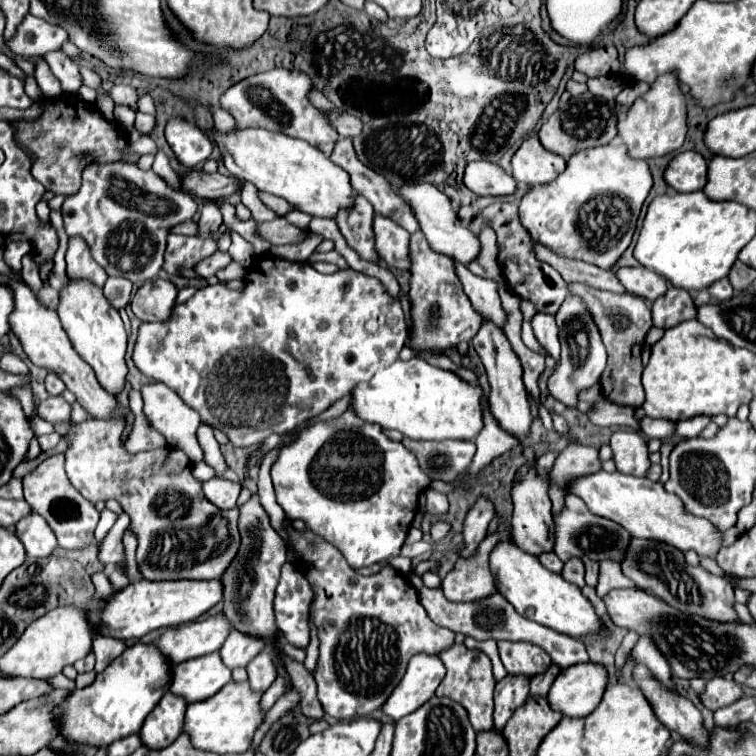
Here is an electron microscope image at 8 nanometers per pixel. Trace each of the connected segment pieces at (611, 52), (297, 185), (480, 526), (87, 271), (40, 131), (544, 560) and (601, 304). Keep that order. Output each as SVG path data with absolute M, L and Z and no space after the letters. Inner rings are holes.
M605 45L599 49L593 49L589 53L583 53L575 59L575 69L589 75L589 77L601 77L613 73L617 65L617 47Z
M237 129L231 135L215 133L215 139L221 147L221 159L233 177L241 181L251 181L259 191L283 197L289 205L293 205L301 213L307 213L309 217L335 219L341 209L351 211L355 205L355 189L351 187L349 173L345 169L339 169L339 165L333 165L317 147L309 145L307 141L293 139L283 133L271 133L267 129Z
M477 497L475 505L467 511L465 515L465 523L463 523L463 539L467 543L467 547L463 549L463 557L469 557L475 547L479 545L479 541L487 535L487 525L495 515L495 505L489 497Z
M71 237L67 247L67 275L73 281L87 279L97 287L103 287L107 281L107 273L95 263L85 241L81 237Z
M71 95L71 107L47 107L45 113L41 115L41 119L31 121L31 123L15 123L15 141L19 145L27 145L33 155L35 155L35 163L31 167L33 177L43 183L49 191L57 193L57 195L73 195L79 191L81 187L81 171L87 163L113 163L113 161L131 161L135 163L139 159L139 155L129 155L123 157L123 149L127 147L127 139L125 135L115 129L105 117L103 113L97 109L97 105L87 105L85 101L77 99L75 95ZM81 153L89 153L89 157L81 159Z
M543 553L543 555L539 557L539 561L541 561L543 567L547 567L547 569L553 571L553 573L561 573L561 571L563 571L563 563L559 561L559 557L557 557L555 553Z
M569 283L569 293L583 297L589 313L593 315L593 319L599 327L603 343L607 347L609 359L607 359L607 369L603 371L603 377L601 377L601 389L605 393L605 399L615 405L639 409L643 405L641 349L645 343L647 331L653 327L649 307L637 295L629 295L629 293L617 295L617 293L599 291L599 289L581 285L581 283Z

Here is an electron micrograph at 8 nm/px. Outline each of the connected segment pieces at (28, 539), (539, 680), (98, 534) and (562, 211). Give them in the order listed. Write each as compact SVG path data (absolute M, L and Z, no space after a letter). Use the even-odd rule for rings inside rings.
M31 513L29 517L25 517L17 523L15 535L23 543L27 557L49 557L51 551L57 547L51 527L37 513Z
M551 665L545 673L533 677L533 679L531 679L529 695L531 695L531 697L547 697L547 691L549 691L549 687L551 687L551 683L555 681L555 677L557 677L559 671L561 671L561 667Z
M103 511L100 514L99 522L94 531L95 543L100 544L105 539L105 536L109 533L109 529L113 527L115 521L117 521L117 515L113 511Z
M623 143L593 147L571 155L571 159L567 159L567 169L555 181L531 187L521 199L519 217L533 239L541 245L547 245L553 253L571 259L583 259L601 269L611 269L631 243L641 205L647 199L651 187L653 177L647 161L635 161L633 157L627 157L627 147Z

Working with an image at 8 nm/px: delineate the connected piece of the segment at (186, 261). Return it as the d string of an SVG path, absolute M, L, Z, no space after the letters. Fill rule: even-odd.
M175 235L167 237L167 251L163 261L163 271L169 275L181 275L181 269L195 269L195 265L217 251L213 239Z

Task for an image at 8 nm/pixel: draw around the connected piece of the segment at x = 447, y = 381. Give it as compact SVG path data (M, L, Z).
M413 357L409 361L397 359L393 365L377 371L367 383L359 383L353 391L353 401L351 407L355 413L371 423L379 423L383 429L395 429L403 433L405 437L411 439L421 439L421 441L445 441L445 439L461 439L469 441L479 435L483 429L483 389L481 385L471 385L463 381L455 371L433 367L427 361Z

